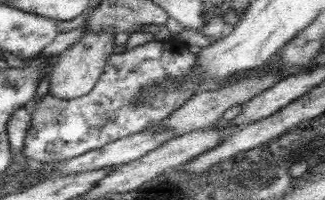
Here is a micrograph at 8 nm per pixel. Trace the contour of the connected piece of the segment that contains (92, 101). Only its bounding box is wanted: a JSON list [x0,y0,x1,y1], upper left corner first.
[22,38,199,165]

